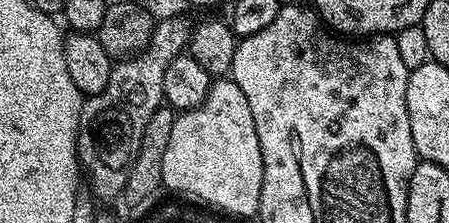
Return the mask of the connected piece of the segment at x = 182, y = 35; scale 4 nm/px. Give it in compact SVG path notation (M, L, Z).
M164 17L152 26L150 43L140 53L117 60L110 81L100 93L91 94L80 112L80 130L76 136L76 155L81 170L88 172L87 188L97 202L115 202L118 189L126 187L130 167L142 143L142 131L164 101L162 78L170 59L181 56L192 38L193 22L184 17Z

